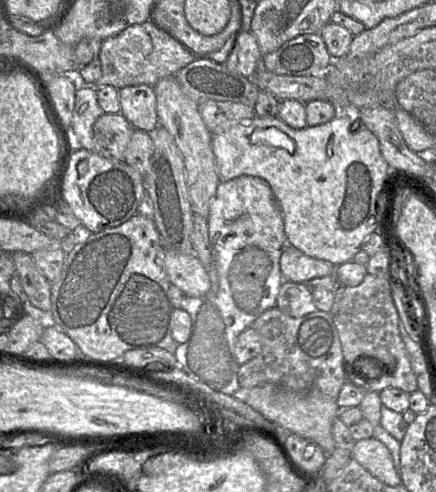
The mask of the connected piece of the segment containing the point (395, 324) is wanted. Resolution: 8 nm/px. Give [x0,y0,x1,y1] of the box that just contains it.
[331,274,418,393]

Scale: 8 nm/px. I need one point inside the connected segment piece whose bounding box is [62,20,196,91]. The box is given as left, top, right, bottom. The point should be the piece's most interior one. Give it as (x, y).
(142, 53)

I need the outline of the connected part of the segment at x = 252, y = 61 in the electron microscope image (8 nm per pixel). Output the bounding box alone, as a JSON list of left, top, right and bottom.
[225,30,262,78]

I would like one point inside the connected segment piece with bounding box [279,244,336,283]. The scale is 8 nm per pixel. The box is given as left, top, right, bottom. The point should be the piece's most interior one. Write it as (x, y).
(295, 266)

